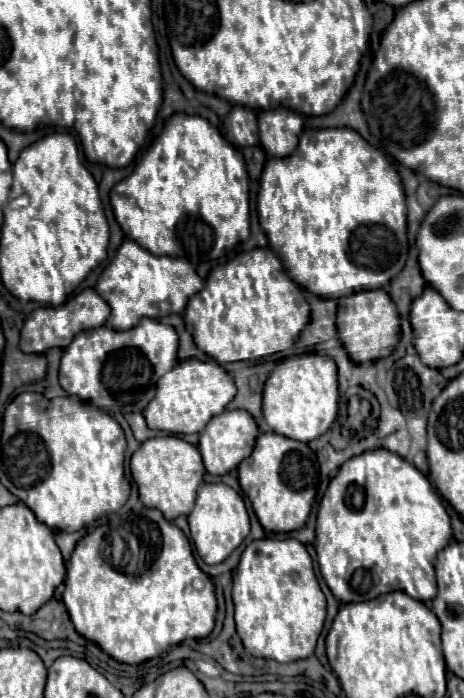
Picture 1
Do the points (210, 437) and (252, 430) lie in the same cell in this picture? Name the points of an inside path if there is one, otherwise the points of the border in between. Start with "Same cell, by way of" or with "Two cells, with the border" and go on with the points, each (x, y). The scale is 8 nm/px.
Same cell, by way of (239, 437)

